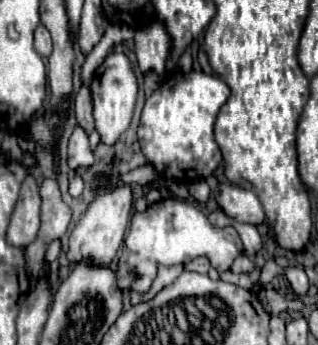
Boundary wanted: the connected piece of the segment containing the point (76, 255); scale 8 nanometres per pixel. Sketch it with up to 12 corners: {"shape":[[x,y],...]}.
{"shape":[[133,195],[97,197],[69,237],[67,259],[107,267],[123,243]]}

